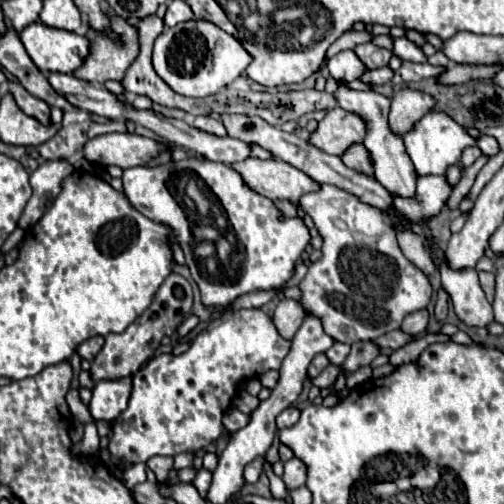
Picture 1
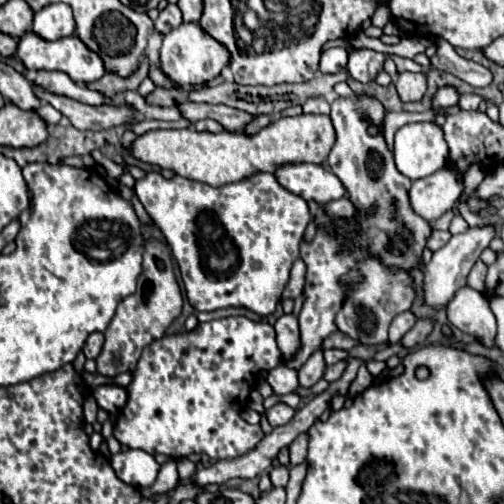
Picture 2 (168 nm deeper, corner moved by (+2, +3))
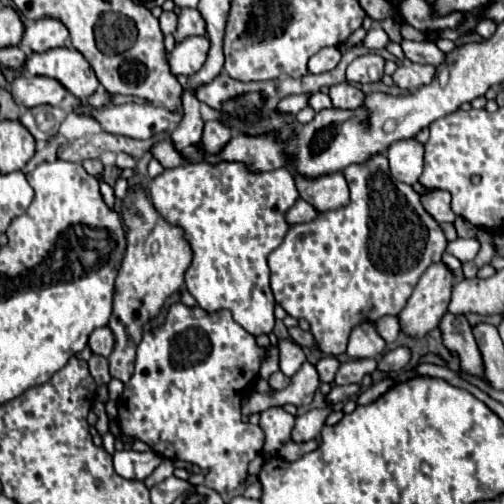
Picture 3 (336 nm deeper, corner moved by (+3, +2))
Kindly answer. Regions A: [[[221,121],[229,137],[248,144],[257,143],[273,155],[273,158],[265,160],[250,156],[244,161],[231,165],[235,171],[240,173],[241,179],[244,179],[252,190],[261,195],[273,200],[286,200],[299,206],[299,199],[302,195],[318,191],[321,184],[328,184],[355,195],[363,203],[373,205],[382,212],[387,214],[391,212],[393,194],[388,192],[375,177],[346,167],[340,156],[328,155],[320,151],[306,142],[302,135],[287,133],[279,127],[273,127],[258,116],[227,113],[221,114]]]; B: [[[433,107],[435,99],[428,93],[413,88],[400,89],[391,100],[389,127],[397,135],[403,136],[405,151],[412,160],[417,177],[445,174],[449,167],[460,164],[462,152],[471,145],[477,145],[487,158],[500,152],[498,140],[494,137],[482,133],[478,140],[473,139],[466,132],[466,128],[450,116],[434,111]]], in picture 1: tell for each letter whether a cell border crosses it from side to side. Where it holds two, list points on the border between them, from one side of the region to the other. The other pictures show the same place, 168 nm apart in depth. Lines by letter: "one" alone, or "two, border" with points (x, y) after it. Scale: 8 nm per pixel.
A: two, border (273, 158), (280, 158), (288, 162), (321, 183)
B: two, border (432, 110), (430, 109), (426, 112), (402, 135)

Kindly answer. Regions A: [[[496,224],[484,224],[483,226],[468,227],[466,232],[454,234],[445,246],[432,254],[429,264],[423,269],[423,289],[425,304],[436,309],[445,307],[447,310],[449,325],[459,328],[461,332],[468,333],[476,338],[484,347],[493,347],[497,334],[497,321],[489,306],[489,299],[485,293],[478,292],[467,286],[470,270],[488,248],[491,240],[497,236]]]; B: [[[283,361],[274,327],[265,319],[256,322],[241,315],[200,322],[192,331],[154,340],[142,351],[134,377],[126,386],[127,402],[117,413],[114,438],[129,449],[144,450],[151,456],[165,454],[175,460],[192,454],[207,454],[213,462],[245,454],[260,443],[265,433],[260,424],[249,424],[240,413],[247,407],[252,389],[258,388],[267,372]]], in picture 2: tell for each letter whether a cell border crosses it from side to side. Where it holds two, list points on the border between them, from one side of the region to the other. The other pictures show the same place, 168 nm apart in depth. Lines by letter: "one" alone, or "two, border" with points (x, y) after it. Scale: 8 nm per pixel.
A: two, border (466, 285), (460, 287), (445, 306)
B: one

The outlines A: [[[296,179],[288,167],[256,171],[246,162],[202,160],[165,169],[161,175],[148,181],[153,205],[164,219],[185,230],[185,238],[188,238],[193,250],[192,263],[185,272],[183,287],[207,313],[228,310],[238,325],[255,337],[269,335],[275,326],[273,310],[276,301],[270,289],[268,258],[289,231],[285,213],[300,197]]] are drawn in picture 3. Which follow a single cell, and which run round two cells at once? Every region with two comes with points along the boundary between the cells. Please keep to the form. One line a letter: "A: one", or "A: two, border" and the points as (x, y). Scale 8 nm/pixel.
A: one

